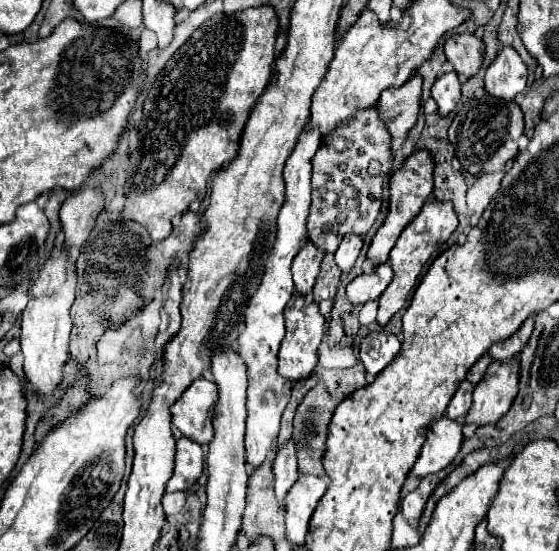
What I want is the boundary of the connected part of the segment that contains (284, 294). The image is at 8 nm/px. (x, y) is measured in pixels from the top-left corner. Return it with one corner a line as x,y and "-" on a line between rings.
306,125
300,133
294,151
290,153
286,167
284,167
284,205
278,213
278,229
276,239
270,249
270,259
266,259
266,271
262,275
262,283
250,305
246,307
246,329
240,333
234,349
248,365
248,417
246,417
246,463
252,469
258,469
268,453
274,449
280,417
290,401
290,381
282,379
276,371
278,367
278,347
284,339
284,307
294,293
290,265
292,259
298,255
306,241
306,215
310,207
310,165
312,157
320,147
320,131
312,125

